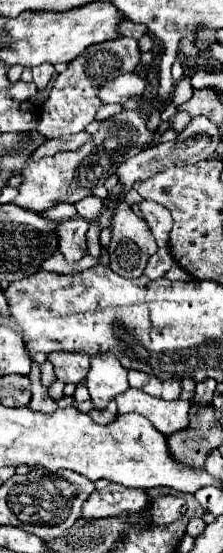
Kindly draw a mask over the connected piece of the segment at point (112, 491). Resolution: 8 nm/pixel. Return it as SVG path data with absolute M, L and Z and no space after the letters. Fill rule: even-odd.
M110 484L104 490L94 490L86 504L82 504L84 520L96 518L112 518L122 512L138 512L146 506L146 492L134 488L122 488L118 484Z

